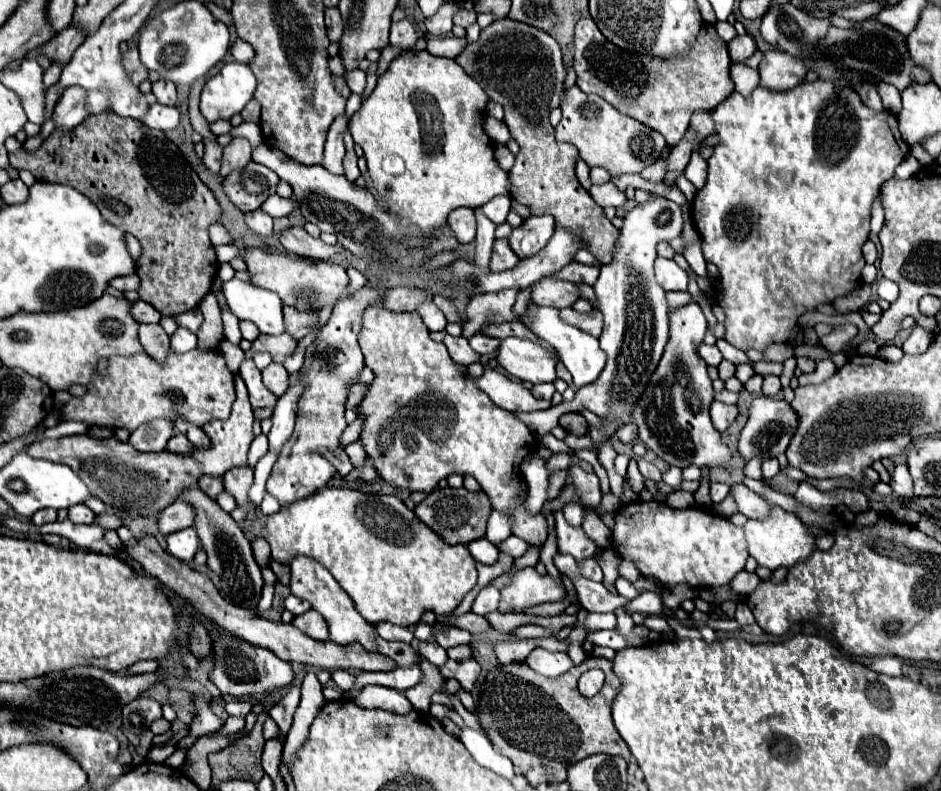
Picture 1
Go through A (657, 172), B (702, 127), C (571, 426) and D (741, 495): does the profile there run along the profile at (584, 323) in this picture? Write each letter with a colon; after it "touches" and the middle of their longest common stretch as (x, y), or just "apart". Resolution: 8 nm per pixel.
A: apart
B: apart
C: apart
D: apart

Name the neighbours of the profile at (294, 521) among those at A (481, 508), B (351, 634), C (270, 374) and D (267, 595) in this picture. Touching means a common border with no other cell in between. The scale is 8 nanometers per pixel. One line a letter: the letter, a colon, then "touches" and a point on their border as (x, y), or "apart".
A: touches (434, 531)
B: touches (338, 583)
C: apart
D: apart

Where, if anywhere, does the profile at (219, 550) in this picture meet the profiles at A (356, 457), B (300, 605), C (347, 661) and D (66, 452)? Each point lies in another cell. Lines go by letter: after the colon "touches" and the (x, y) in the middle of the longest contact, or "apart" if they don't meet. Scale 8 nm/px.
A: apart
B: apart
C: touches (241, 606)
D: touches (185, 488)

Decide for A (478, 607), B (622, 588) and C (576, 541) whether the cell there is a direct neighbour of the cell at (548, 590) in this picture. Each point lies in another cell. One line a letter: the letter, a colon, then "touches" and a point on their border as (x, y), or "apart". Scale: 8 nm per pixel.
A: touches (498, 600)
B: apart
C: apart

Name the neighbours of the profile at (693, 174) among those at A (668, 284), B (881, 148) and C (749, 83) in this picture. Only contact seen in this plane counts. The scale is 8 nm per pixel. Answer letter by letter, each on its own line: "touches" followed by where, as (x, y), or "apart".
A: apart
B: touches (706, 176)
C: apart

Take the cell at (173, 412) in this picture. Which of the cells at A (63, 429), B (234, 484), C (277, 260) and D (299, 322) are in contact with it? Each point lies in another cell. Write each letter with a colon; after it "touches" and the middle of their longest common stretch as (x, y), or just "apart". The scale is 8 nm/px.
A: touches (75, 421)
B: apart
C: apart
D: apart

